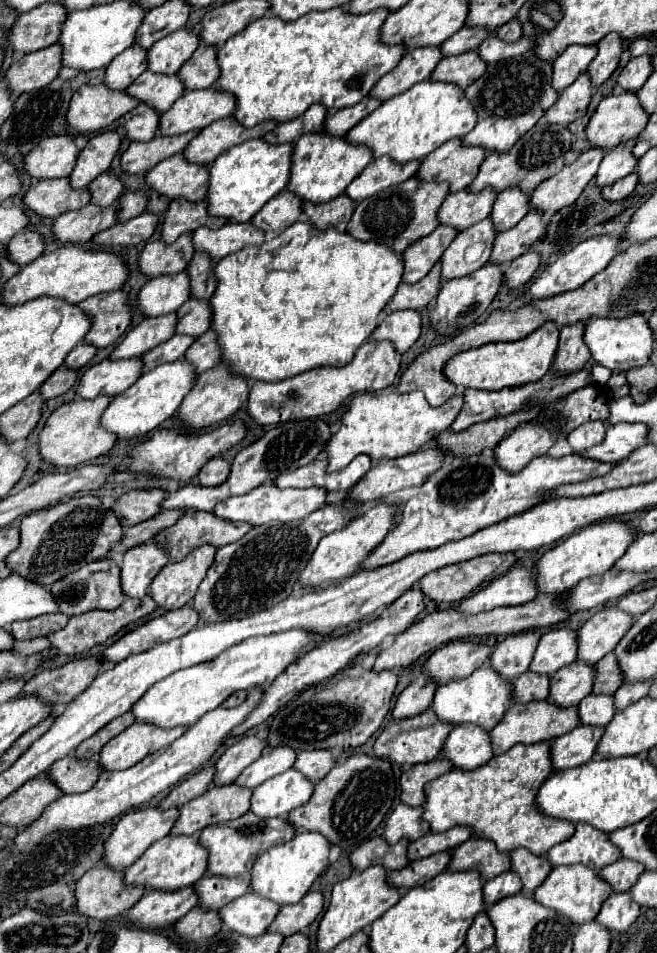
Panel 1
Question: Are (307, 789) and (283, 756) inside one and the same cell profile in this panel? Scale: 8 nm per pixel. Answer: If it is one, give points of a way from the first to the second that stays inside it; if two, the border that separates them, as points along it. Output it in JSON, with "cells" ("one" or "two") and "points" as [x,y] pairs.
{"cells":"two","points":[[251,790],[293,767]]}

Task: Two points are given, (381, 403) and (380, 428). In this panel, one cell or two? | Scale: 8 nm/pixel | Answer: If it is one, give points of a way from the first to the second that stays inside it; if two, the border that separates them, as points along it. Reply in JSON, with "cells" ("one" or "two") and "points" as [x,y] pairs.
{"cells":"one","points":[[380,416]]}

